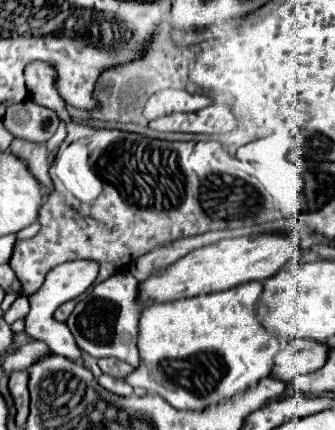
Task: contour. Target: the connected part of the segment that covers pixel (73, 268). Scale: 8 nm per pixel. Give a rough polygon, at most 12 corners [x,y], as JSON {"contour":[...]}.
{"contour":[[93,260],[65,262],[29,296],[25,330],[55,354],[81,362],[59,304],[97,278]]}

